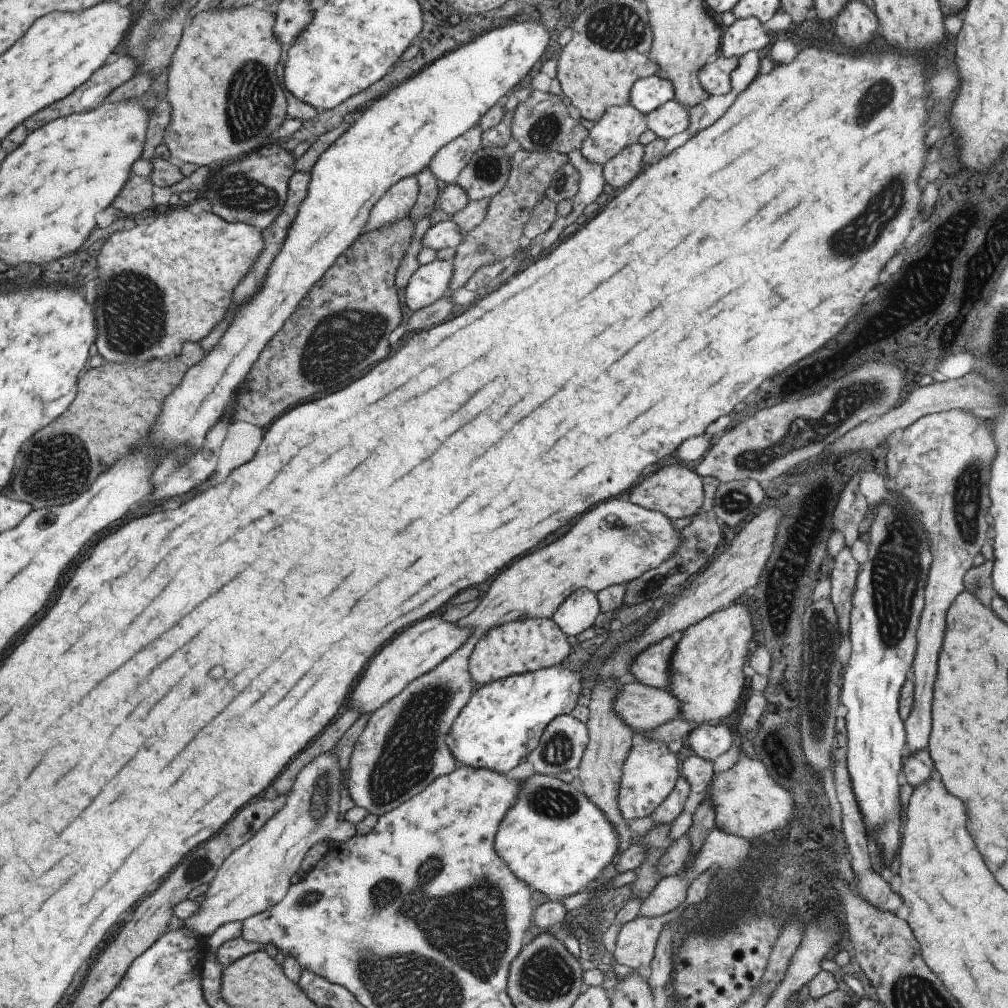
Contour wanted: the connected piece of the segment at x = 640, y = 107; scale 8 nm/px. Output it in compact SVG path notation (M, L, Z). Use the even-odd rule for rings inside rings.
M656 74L637 79L630 88L629 104L643 116L674 100L672 84Z

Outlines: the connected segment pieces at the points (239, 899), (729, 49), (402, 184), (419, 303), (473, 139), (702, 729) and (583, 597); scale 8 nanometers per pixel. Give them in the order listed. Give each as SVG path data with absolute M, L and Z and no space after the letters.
M331 751L309 762L295 778L286 794L285 804L248 840L236 848L203 891L203 901L196 913L178 925L186 927L197 939L205 940L227 922L245 920L277 904L290 885L289 877L299 868L305 852L313 844L329 838L344 841L355 833L354 824L337 822L339 764Z
M756 18L735 19L723 32L717 55L738 57L749 51L761 50L768 42L767 32Z
M403 177L392 184L374 204L369 220L356 239L360 239L365 231L378 231L379 227L399 220L403 215L409 215L417 193L418 180L415 177Z
M434 259L419 265L404 287L405 306L409 310L416 311L445 296L452 272L450 261Z
M475 125L461 136L442 146L434 155L427 168L442 183L456 182L458 172L467 164L470 156L480 148L482 130Z
M703 723L689 731L684 739L681 739L682 746L687 746L694 755L710 763L723 754L731 746L732 736L729 730L723 726Z
M588 588L574 590L550 618L567 636L575 636L595 622L600 608L596 594Z

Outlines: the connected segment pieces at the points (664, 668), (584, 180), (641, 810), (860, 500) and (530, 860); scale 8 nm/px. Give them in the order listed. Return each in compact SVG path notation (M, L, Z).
M669 637L650 644L632 658L628 672L639 684L665 689L668 685L668 664L674 646L675 642Z
M571 151L567 154L568 162L578 172L578 191L573 198L570 198L571 210L565 216L559 216L551 224L551 228L543 233L540 244L543 244L545 236L557 236L562 229L576 221L577 216L587 204L594 202L595 198L601 194L603 184L602 165L584 159L579 151Z
M637 732L622 766L617 804L625 821L649 816L667 798L677 780L677 759L666 749L667 743L647 741Z
M857 471L849 478L832 512L832 528L841 530L844 535L844 545L848 547L858 538L869 505L857 487L862 473Z
M537 773L522 780L518 788L518 795L499 821L493 839L495 854L506 864L506 867L513 873L513 876L517 877L517 880L520 880L523 884L526 884L529 890L541 892L553 900L559 900L589 888L599 878L600 872L609 866L617 849L618 840L613 827L607 822L605 815L580 791L577 785L564 783L560 779L557 779L557 777Z

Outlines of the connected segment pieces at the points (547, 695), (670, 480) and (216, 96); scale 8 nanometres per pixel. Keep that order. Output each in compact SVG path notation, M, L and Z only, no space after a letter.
M560 666L508 676L477 688L445 735L445 744L454 762L500 775L511 772L517 764L524 762L547 723L556 716L570 714L575 708L581 690L579 673Z
M677 464L657 470L655 474L647 476L645 480L641 480L637 486L629 490L629 502L648 511L661 513L670 521L691 517L700 510L702 498L702 478L694 470L689 470L685 465L677 466Z
M253 5L232 9L213 7L188 18L167 80L172 121L166 130L165 143L173 156L196 167L216 167L256 151L272 139L286 117L286 98L275 72L282 55L281 45L273 34L273 25L274 14Z

